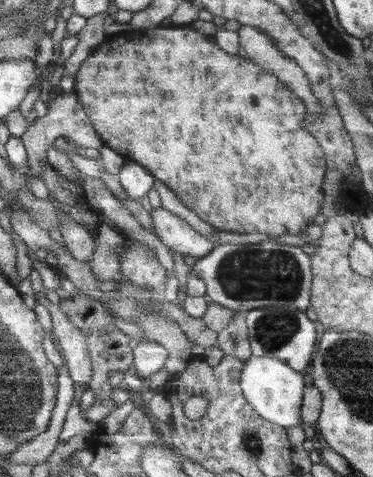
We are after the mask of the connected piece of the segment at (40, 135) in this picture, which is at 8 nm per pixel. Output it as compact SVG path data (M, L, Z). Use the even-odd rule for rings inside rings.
M76 92L70 95L66 93L60 97L54 97L48 104L47 113L43 117L38 117L29 123L28 129L22 135L21 139L26 145L28 152L29 167L27 169L37 177L42 176L44 164L48 160L48 150L54 148L57 138L67 137L80 147L92 148L96 149L96 151L99 151L102 146L105 146L101 136L96 132L83 104Z

